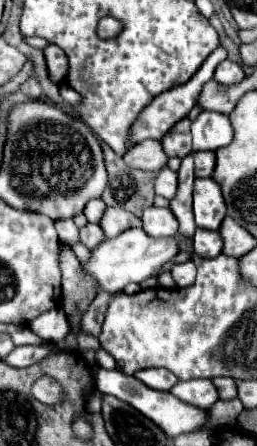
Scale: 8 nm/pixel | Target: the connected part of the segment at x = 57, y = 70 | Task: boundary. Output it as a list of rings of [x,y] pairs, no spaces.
[[[50,43],[48,47],[44,47],[44,57],[46,57],[46,67],[48,67],[48,77],[50,81],[54,83],[64,83],[64,77],[66,77],[66,69],[68,69],[68,59],[66,59],[66,53]]]

